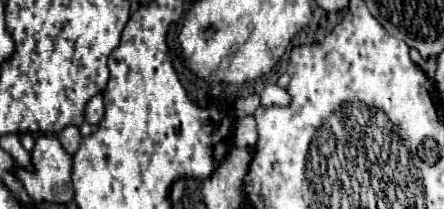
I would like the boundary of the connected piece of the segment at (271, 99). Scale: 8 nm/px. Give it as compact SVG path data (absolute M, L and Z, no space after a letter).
M269 84L265 86L265 90L261 92L261 104L263 106L289 106L291 104L291 96L285 88L277 86L277 84Z

